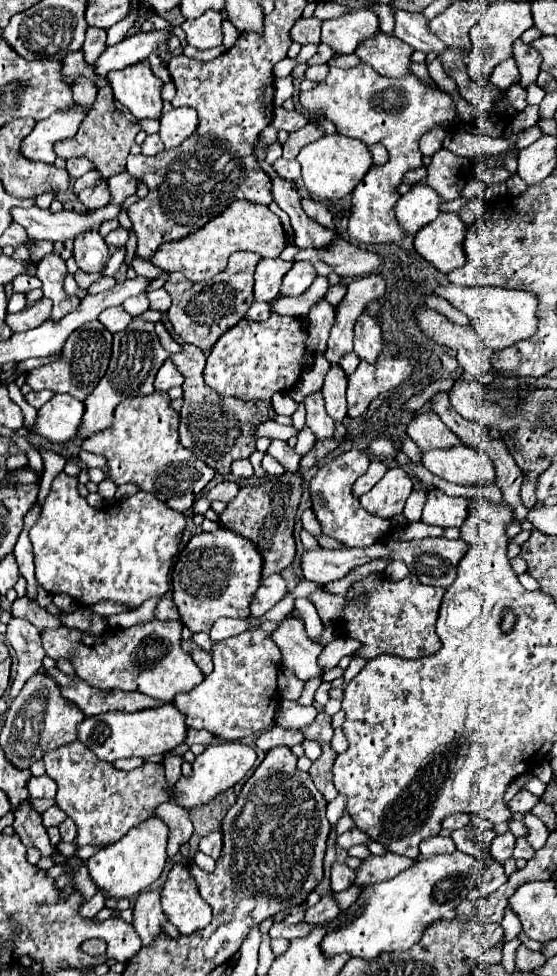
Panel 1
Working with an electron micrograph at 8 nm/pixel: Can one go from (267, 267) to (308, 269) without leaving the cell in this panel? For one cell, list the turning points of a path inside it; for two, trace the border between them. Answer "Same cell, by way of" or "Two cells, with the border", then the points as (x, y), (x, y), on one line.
Two cells, with the border (279, 295), (283, 277), (286, 275), (286, 272), (289, 272), (292, 269), (293, 262)

